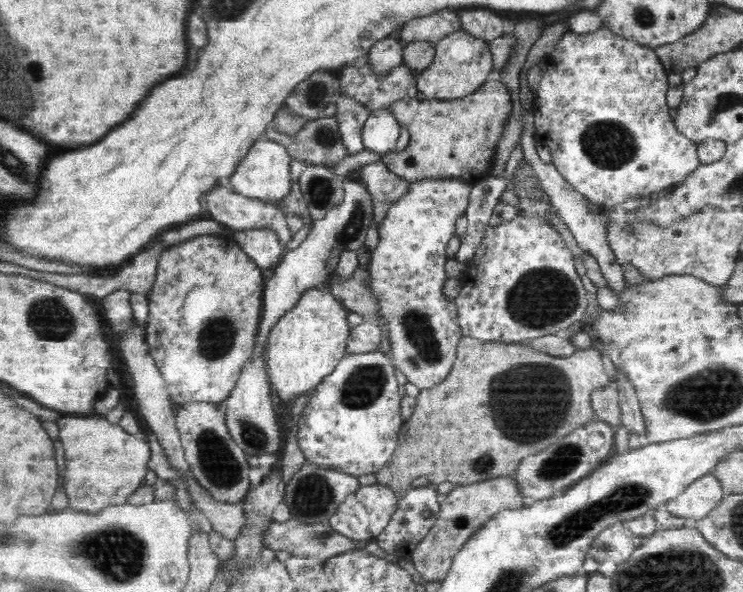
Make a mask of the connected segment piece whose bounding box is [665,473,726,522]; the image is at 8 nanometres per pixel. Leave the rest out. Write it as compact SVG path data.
M714 474L696 480L681 495L666 500L666 509L689 522L708 516L725 499L726 488Z

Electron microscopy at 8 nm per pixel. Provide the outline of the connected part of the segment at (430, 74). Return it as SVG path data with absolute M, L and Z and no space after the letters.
M458 30L434 44L432 64L417 76L416 86L426 99L454 100L464 98L478 90L494 75L492 58L487 41L480 40L463 30Z

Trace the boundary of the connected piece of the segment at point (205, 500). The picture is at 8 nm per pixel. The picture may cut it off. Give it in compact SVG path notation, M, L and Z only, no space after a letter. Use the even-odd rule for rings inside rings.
M191 474L182 476L182 479L186 480L185 484L193 503L209 518L213 530L228 540L237 539L245 525L242 507L214 499Z

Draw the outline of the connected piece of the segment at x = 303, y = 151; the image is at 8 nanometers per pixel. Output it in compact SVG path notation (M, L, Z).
M333 116L308 119L296 134L284 134L272 128L262 132L261 140L282 144L292 160L333 167L346 158L347 151L341 142L338 121Z

